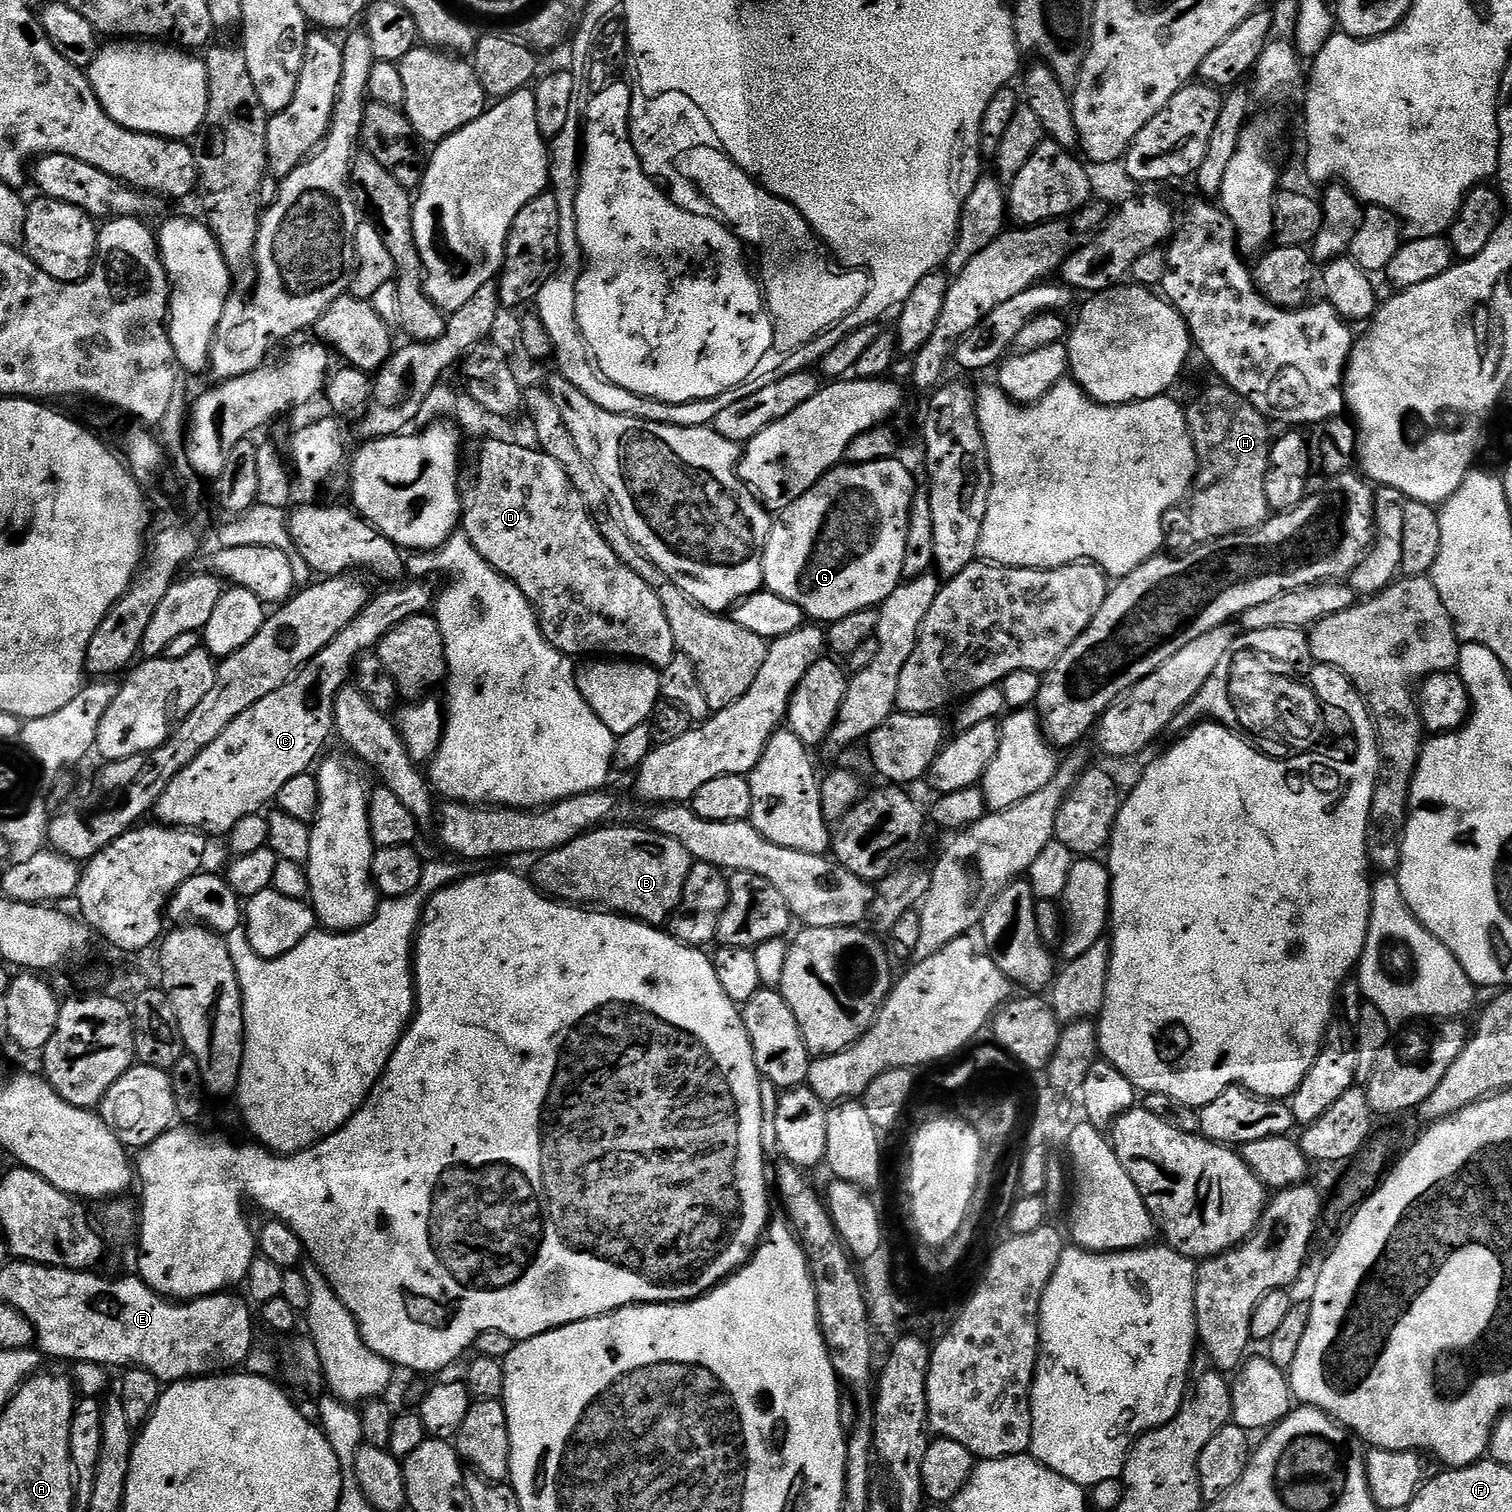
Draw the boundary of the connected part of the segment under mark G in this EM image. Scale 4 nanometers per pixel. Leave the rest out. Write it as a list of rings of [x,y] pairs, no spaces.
[[[900,458],[833,468],[809,492],[802,494],[802,498],[795,500],[792,505],[773,519],[772,529],[768,535],[768,541],[764,547],[764,557],[762,558],[764,588],[769,592],[778,594],[778,598],[786,598],[786,602],[794,602],[803,610],[805,617],[812,619],[813,616],[816,619],[813,621],[816,622],[831,622],[838,618],[846,618],[846,614],[854,614],[883,604],[886,598],[890,598],[890,594],[894,594],[894,590],[902,582],[904,575],[902,558],[906,558],[906,534],[908,533],[908,519],[912,509],[912,498],[917,491],[915,488],[916,484],[912,481],[912,472],[900,461]]]

